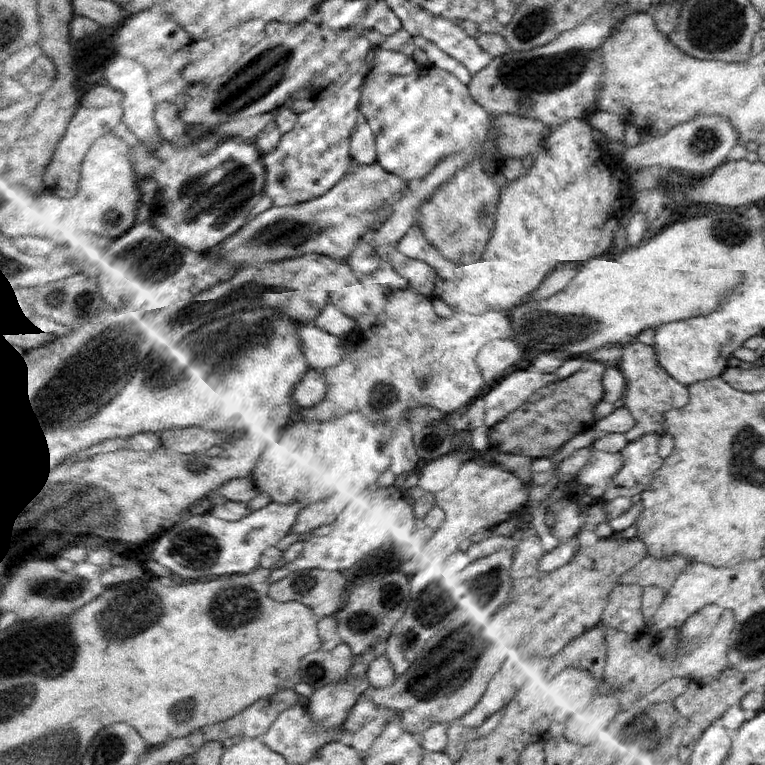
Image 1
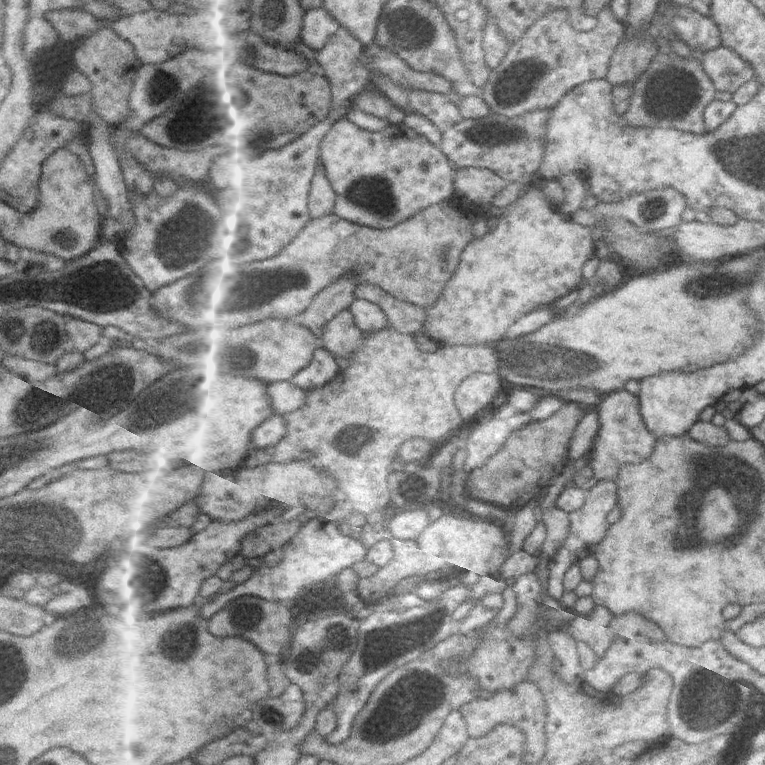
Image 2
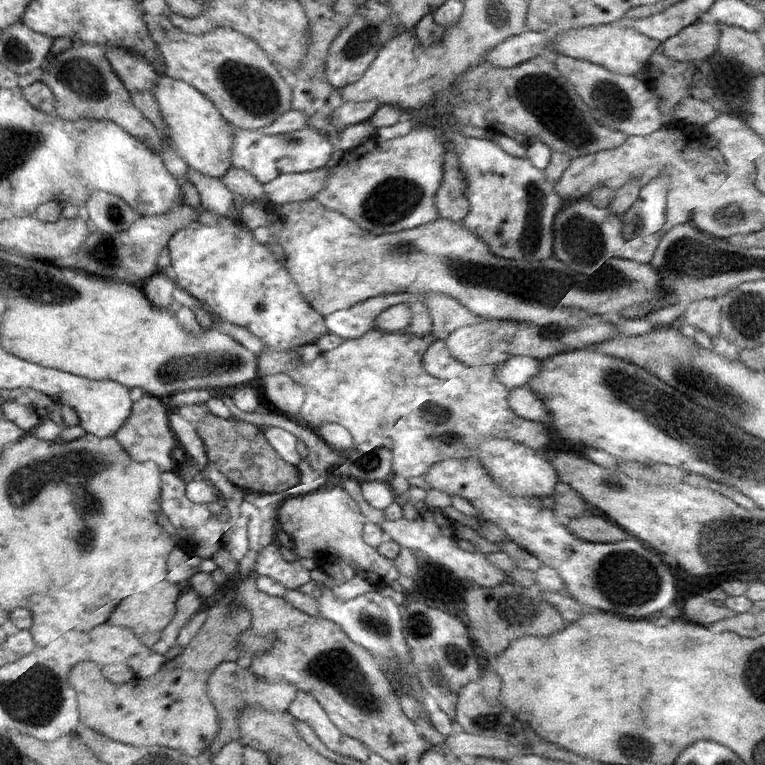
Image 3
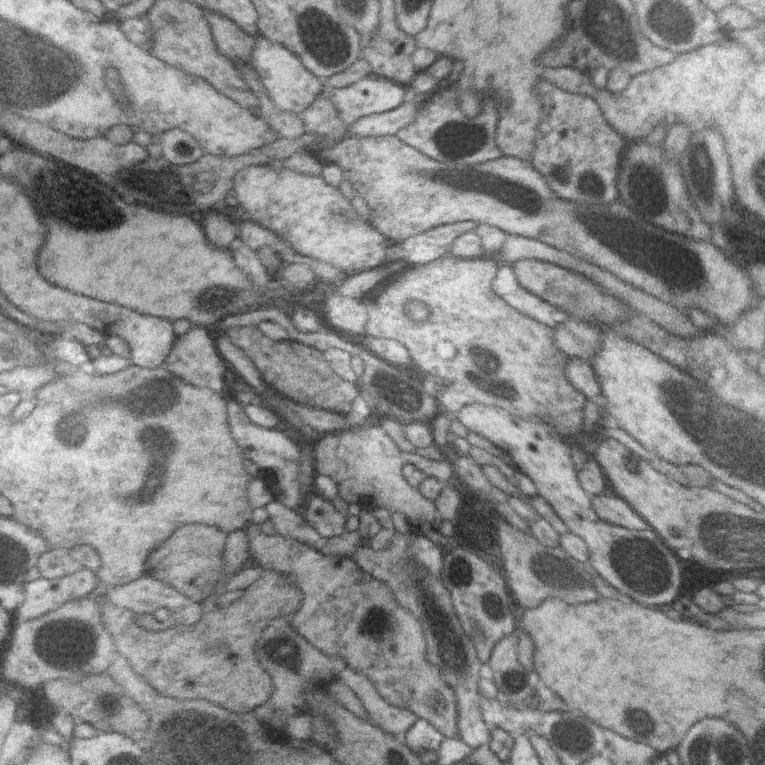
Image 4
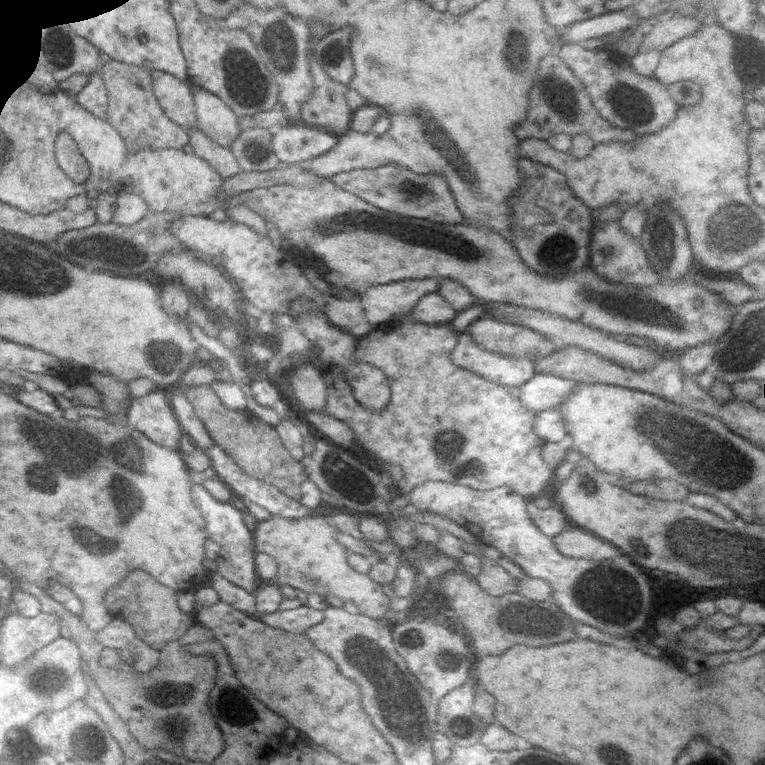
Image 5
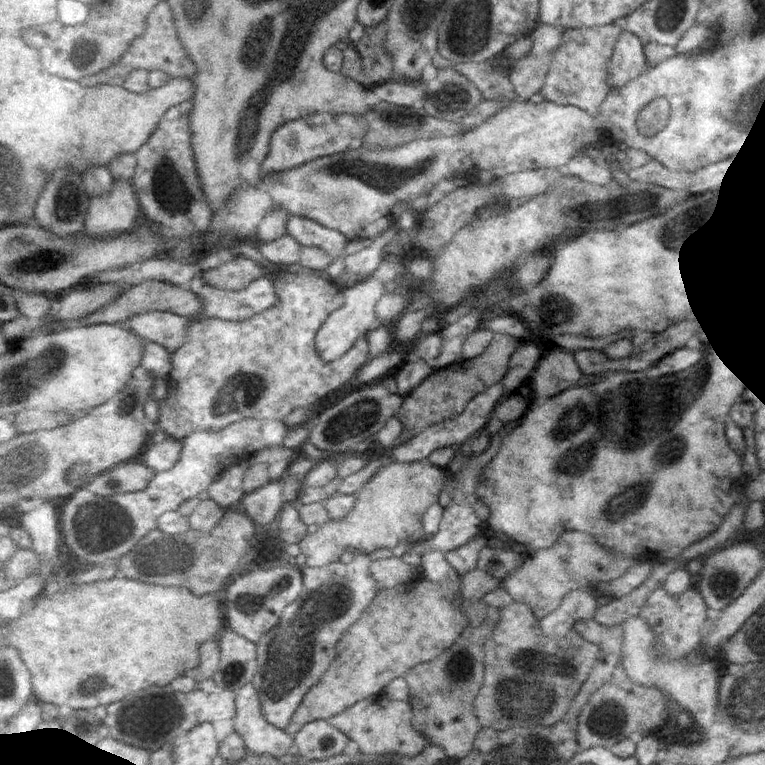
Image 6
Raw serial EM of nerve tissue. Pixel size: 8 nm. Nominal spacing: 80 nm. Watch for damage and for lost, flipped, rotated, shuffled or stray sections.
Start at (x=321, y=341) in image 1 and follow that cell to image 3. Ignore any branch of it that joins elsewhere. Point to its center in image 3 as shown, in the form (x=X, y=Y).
(x=518, y=371)

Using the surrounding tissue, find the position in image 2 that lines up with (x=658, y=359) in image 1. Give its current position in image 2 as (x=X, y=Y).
(x=635, y=409)

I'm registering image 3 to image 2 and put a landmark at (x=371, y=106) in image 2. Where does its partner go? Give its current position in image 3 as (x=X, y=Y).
(x=399, y=109)

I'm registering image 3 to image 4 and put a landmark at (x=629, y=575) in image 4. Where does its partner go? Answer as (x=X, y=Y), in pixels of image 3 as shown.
(x=612, y=592)

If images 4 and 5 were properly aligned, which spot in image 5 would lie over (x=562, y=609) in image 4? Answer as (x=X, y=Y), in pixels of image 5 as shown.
(x=522, y=653)

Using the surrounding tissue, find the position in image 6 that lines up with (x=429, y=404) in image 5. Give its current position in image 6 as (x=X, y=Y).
(x=283, y=344)

